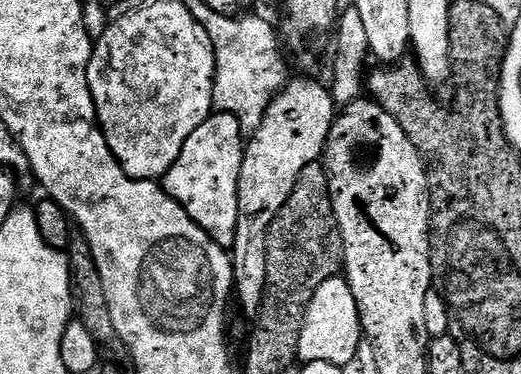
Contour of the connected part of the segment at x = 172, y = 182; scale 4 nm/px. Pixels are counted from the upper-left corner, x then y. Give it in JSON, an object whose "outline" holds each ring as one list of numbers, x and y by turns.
{"outline":[[216,111,208,120,201,122,193,134,185,142,181,154,174,166,167,171,165,187,167,193,189,215,206,230,219,245,225,249,232,249,235,246,235,231,239,221,239,175,243,165,243,150,245,147,245,132,240,117,231,112]]}

